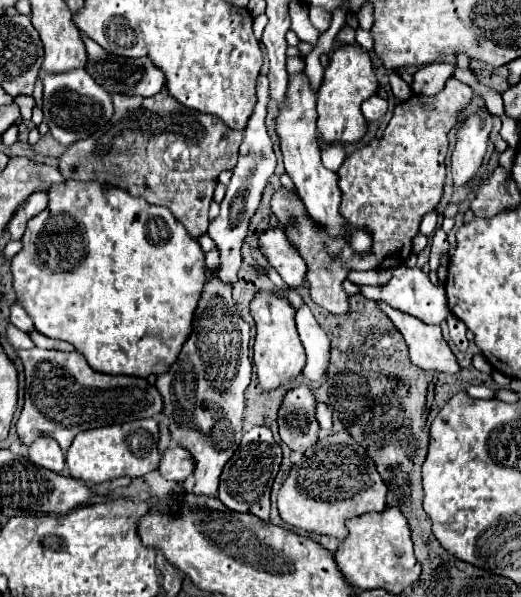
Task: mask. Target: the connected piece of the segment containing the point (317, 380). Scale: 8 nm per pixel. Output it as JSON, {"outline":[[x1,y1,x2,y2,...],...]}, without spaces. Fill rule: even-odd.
{"outline":[[306,305,296,311,296,325,308,355,304,377,314,383,314,389,318,389,324,383,330,367,330,339,326,337,326,333,322,331,322,327,318,325,318,321]]}

